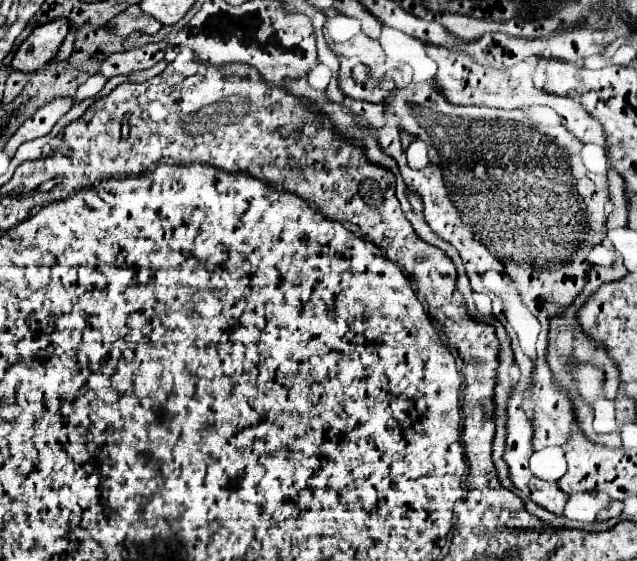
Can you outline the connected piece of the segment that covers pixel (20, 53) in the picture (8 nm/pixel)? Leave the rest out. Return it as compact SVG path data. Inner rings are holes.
M57 18L49 24L37 26L27 40L17 48L11 68L31 74L37 72L41 66L45 66L49 60L55 58L61 42L65 40L69 30L69 22L65 18Z

